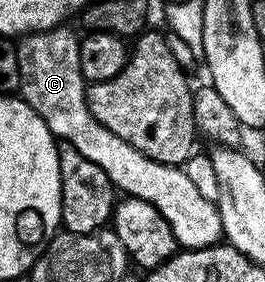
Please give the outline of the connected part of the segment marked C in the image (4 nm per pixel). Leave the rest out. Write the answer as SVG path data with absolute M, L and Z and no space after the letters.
M60 25L51 31L38 31L32 35L24 35L18 40L18 94L42 117L56 140L71 143L73 149L77 149L77 153L81 153L81 157L89 157L89 161L93 161L93 165L101 165L101 169L105 169L109 181L114 183L124 196L149 201L149 205L156 207L161 213L161 217L165 217L165 221L169 221L169 229L173 229L173 237L180 248L212 247L213 244L220 242L223 239L223 226L219 208L212 200L201 197L201 193L193 186L193 181L189 181L187 172L182 166L170 167L145 157L137 149L133 149L133 145L129 145L125 141L121 141L121 137L109 133L109 129L105 129L105 125L101 125L93 117L93 113L89 113L87 87L83 81L81 57L79 56L80 36L74 35L69 28L70 26Z

